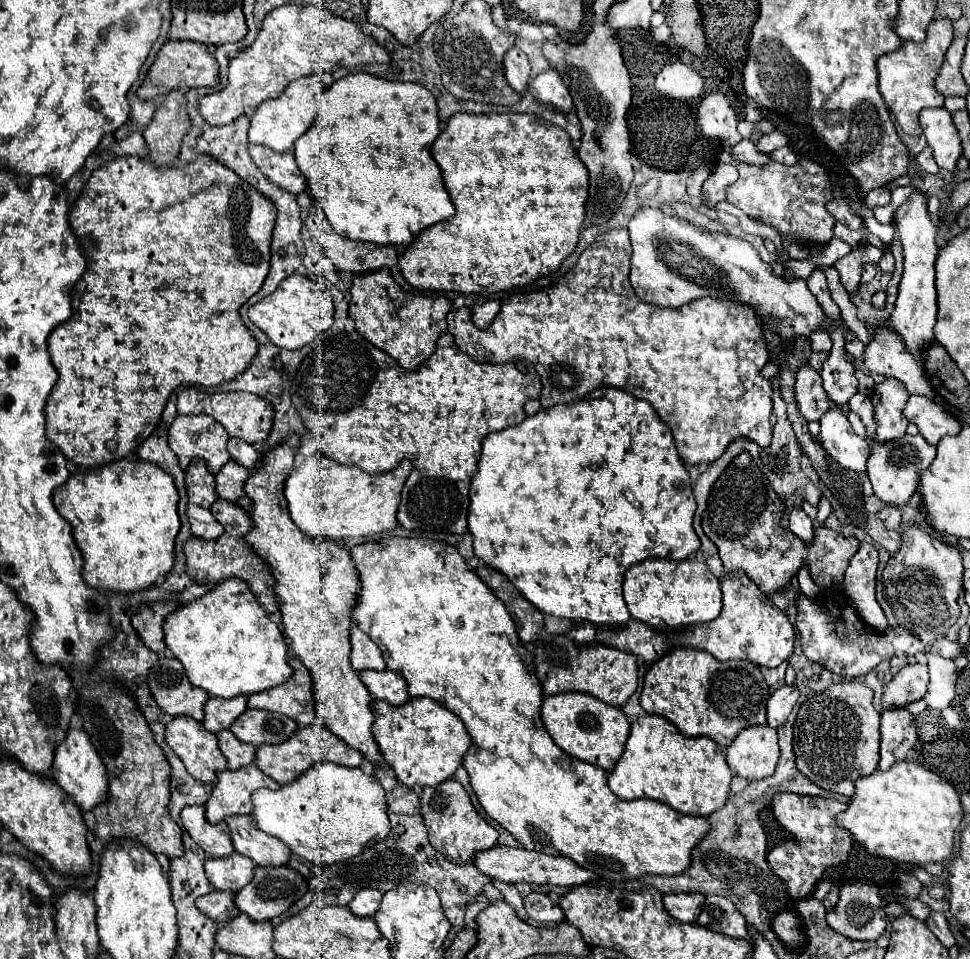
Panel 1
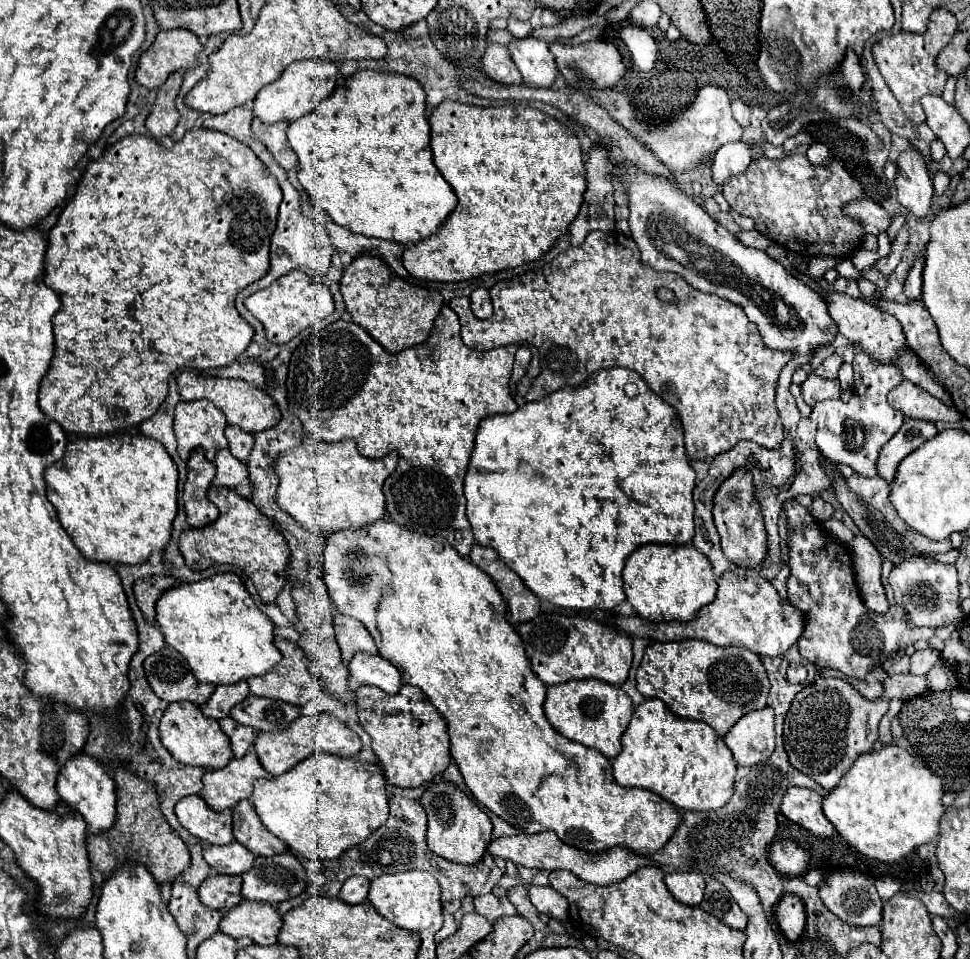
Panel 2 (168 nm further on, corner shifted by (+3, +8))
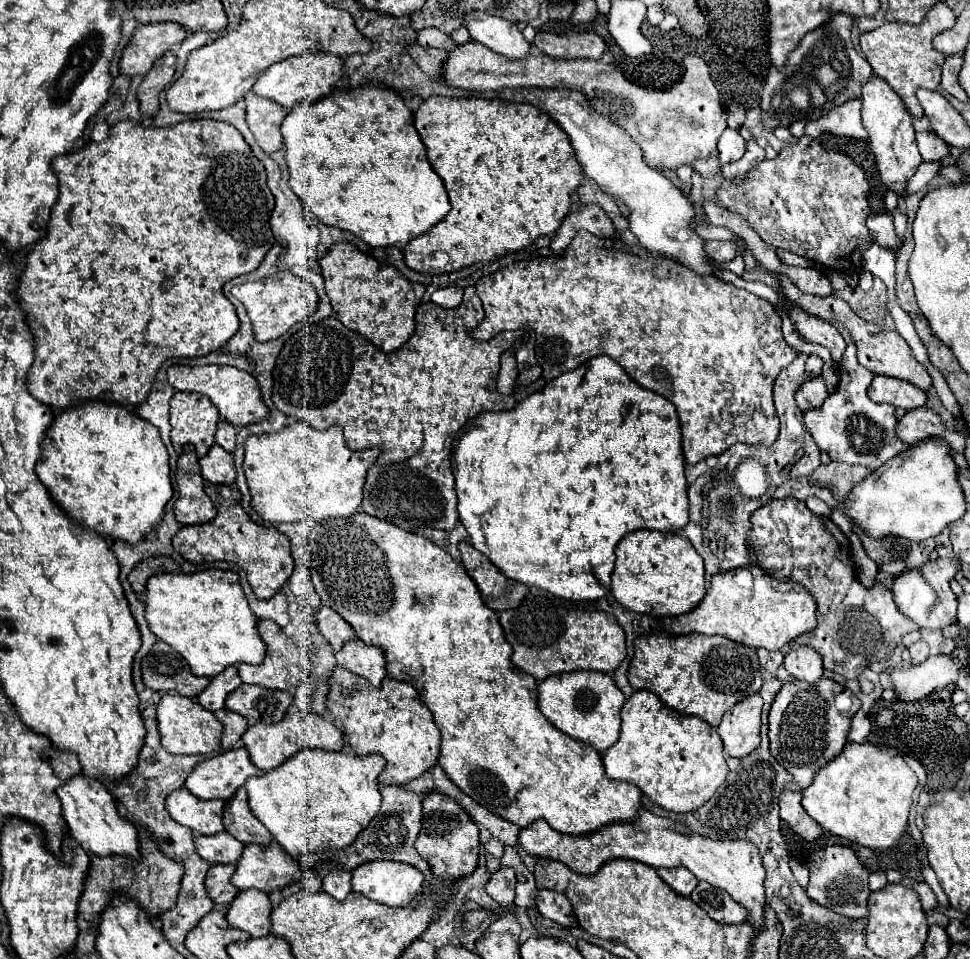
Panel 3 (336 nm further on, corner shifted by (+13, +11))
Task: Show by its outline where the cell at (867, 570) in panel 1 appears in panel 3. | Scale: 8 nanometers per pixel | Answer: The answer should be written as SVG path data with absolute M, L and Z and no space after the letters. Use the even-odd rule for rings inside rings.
M850 533L848 539L850 539L850 545L852 545L852 559L854 559L856 567L858 567L858 579L864 581L866 587L870 587L876 581L878 565L866 555L866 551L862 547L862 541L858 539L856 533Z

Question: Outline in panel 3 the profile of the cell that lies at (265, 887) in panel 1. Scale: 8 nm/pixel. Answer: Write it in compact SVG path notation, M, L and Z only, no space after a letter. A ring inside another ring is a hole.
M276 841L270 845L244 845L232 883L240 891L254 887L270 893L296 883L298 869L298 861L284 853Z

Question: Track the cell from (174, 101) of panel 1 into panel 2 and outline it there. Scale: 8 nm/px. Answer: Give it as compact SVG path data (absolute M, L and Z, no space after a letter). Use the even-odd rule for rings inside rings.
M174 72L168 80L158 88L158 96L154 108L146 120L146 128L154 140L170 136L178 124L178 110L176 110L176 96L182 86L182 74Z

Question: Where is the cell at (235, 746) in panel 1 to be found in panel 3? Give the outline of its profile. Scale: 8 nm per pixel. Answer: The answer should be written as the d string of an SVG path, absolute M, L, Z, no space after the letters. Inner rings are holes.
M230 709L216 711L216 717L224 725L224 731L222 731L222 747L224 749L232 749L234 743L244 735L244 731L248 727L248 721L242 715L238 715L238 713L230 711Z

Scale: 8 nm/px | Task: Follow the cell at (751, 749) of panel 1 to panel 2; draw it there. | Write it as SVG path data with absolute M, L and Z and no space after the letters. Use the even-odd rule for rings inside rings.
M770 706L742 716L724 736L736 764L754 766L774 752L774 710Z

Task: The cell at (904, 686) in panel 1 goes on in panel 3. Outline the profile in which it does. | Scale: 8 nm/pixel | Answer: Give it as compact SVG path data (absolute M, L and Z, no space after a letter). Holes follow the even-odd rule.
M916 641L914 645L908 647L908 651L910 651L914 663L922 663L928 657L928 645L926 645L926 641Z

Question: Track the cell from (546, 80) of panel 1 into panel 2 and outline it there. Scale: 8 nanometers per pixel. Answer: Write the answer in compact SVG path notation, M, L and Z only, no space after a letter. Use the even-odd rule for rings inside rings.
M522 38L510 46L512 60L518 66L524 84L534 88L550 88L558 76L558 64L548 44L534 38Z

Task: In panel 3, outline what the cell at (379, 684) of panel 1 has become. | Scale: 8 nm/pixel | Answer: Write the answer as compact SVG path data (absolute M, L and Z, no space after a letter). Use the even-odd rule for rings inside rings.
M360 639L346 641L340 651L336 651L336 661L340 667L368 679L374 687L380 687L386 677L386 661L378 647L364 645Z

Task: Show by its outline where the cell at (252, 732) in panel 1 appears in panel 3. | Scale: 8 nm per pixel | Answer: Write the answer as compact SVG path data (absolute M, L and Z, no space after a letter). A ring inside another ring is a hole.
M244 683L226 699L226 707L244 715L250 725L280 721L288 711L290 703L292 695L288 695L288 691L276 691Z

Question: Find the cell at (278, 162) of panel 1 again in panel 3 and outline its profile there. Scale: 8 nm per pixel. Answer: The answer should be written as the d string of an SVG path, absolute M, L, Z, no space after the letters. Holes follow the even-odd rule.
M248 91L244 95L244 101L246 101L248 127L254 133L258 145L266 153L274 153L278 149L282 149L280 125L282 125L284 117L288 115L288 111L270 99L254 95L252 91Z

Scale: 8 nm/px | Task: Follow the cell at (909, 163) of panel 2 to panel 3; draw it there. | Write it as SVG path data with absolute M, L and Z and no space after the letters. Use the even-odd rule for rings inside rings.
M870 75L868 83L862 85L862 123L870 135L872 153L876 155L876 165L880 171L882 181L902 195L906 181L916 173L918 165L922 163L922 157L916 147L914 139L914 127L912 127L912 115L904 107L902 99L896 95L896 91L878 75Z

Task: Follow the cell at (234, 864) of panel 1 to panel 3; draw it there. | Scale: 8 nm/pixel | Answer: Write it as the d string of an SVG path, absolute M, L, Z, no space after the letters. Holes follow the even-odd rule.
M220 831L216 835L202 835L194 841L196 851L202 859L214 863L214 861L222 861L228 865L236 865L240 855L242 855L242 843L238 839L234 839L228 831Z

